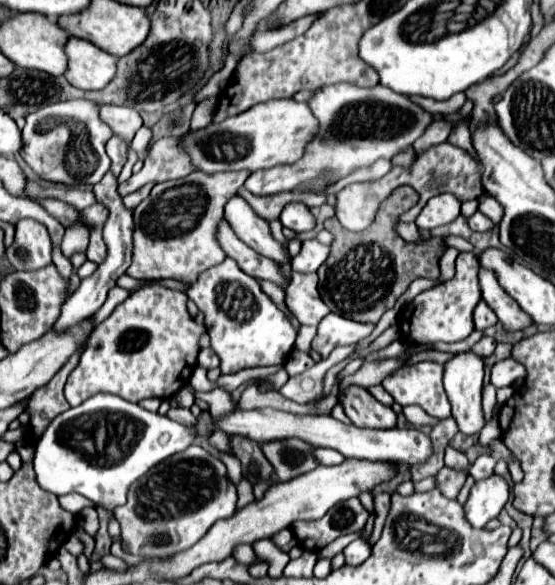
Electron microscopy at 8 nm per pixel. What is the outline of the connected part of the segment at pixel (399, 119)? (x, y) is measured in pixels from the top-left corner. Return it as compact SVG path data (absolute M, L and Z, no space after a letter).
M349 83L321 87L315 91L309 107L319 119L319 133L309 143L305 157L293 165L253 171L243 185L249 193L267 197L281 191L293 191L301 183L317 177L321 171L329 171L333 177L343 179L357 167L373 165L379 157L393 159L395 153L413 145L413 141L433 121L431 113L383 85L375 85L371 89L361 89Z

